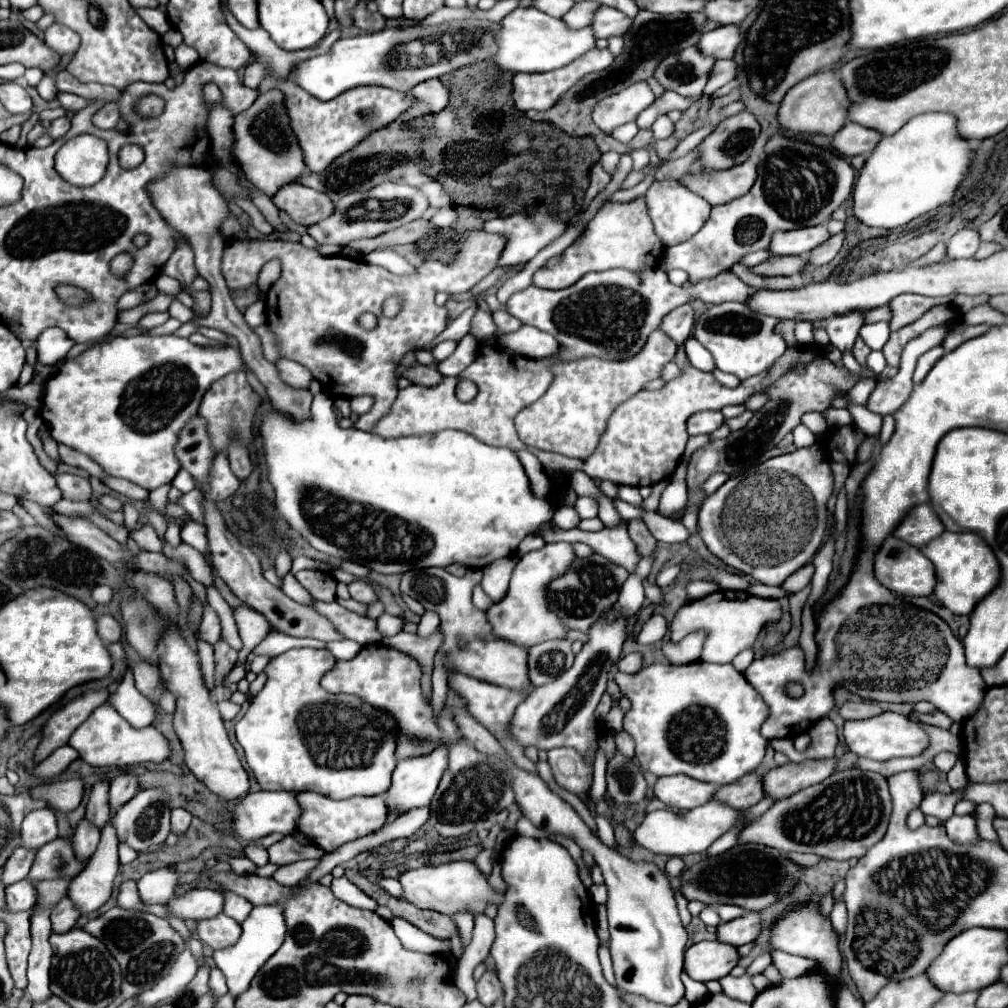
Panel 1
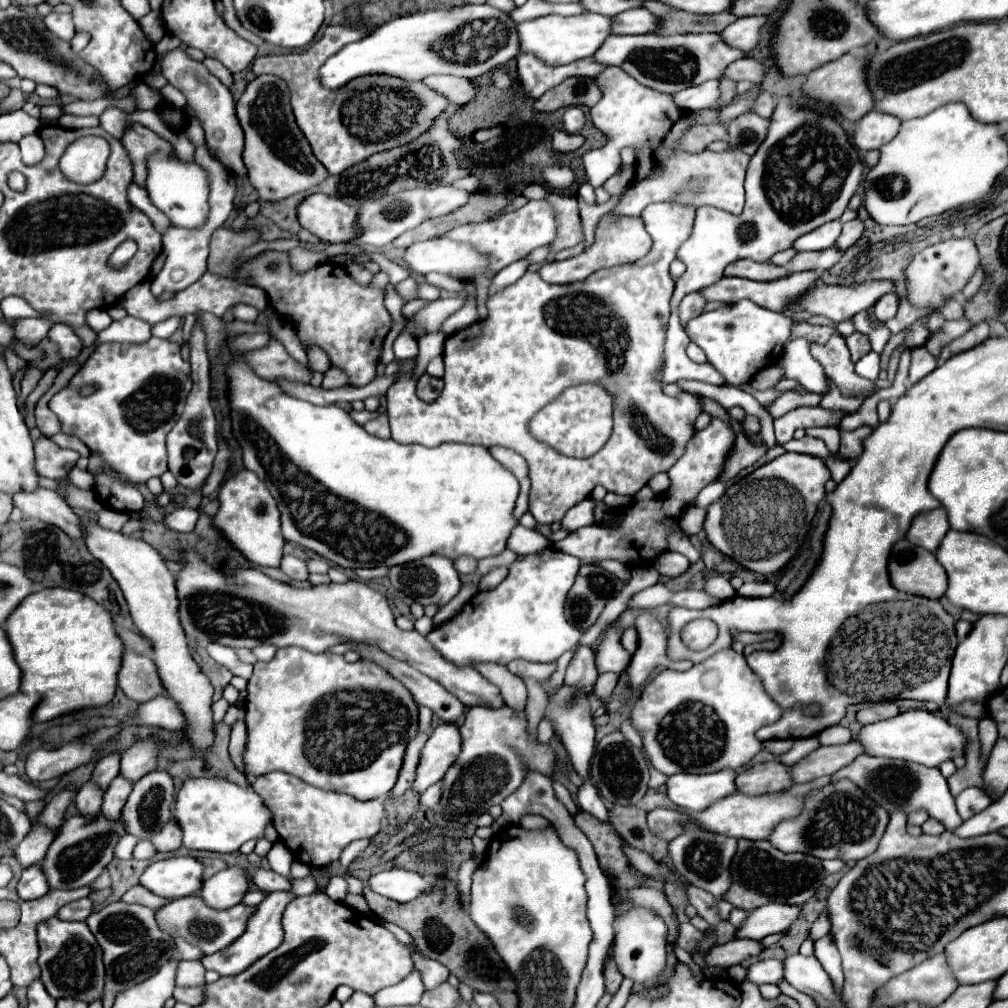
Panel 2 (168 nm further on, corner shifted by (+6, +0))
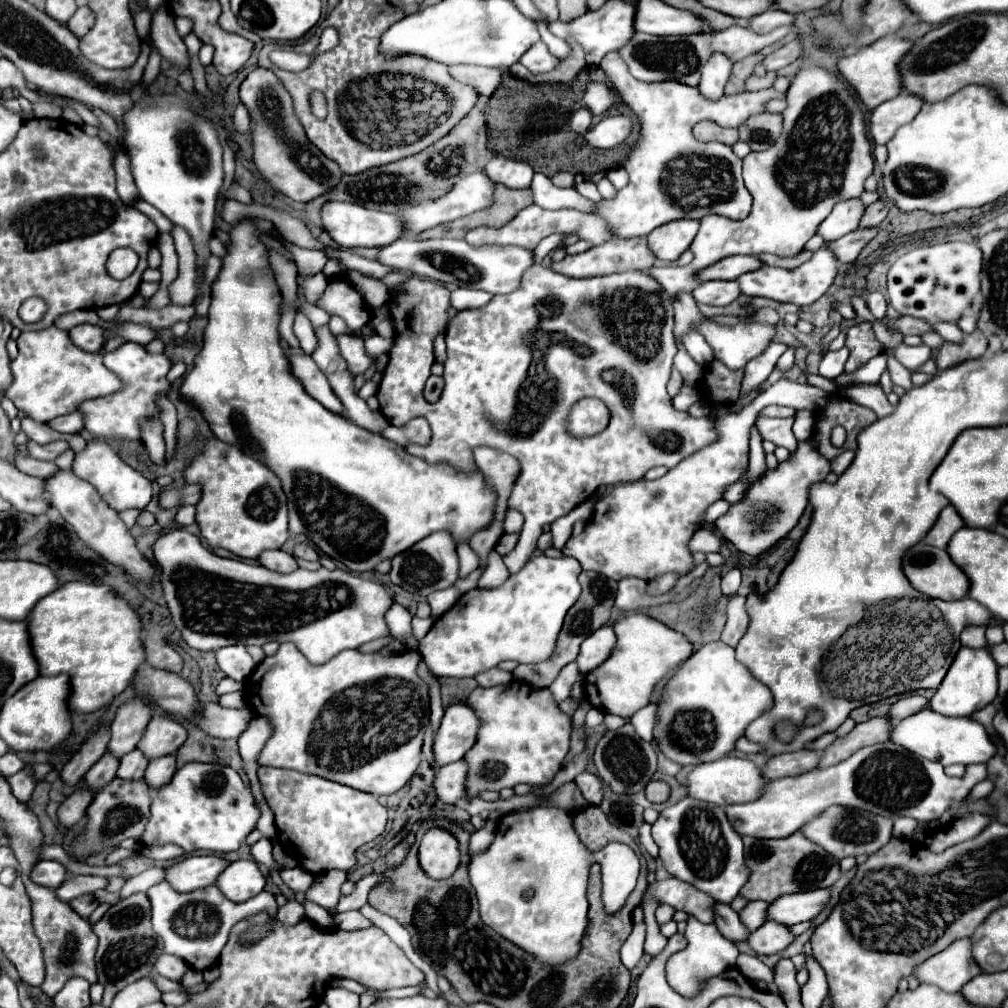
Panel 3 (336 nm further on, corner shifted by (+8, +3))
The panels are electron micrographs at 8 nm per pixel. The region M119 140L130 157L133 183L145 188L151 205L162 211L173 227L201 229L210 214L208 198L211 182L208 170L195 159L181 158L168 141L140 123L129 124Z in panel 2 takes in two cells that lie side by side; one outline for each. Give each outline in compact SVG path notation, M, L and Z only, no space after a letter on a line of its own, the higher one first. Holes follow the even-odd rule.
M140 123L129 124L119 140L130 157L133 183L142 188L146 184L148 155L156 150L173 150L168 141Z
M174 150L153 151L147 157L145 190L151 205L168 217L171 226L199 230L207 222L211 182L208 170L195 159L183 159Z

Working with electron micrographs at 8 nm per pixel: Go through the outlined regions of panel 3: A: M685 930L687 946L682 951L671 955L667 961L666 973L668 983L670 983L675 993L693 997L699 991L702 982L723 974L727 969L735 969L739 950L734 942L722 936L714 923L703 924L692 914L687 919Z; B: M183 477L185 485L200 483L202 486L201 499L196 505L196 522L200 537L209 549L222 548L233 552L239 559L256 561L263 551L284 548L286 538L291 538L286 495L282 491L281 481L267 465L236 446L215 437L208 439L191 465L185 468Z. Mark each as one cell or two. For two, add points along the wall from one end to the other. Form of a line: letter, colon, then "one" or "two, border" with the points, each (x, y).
A: one
B: one

